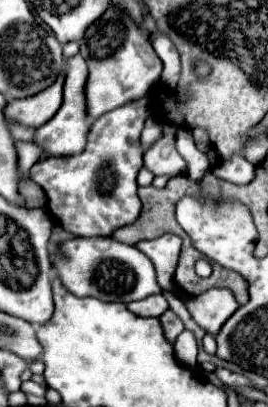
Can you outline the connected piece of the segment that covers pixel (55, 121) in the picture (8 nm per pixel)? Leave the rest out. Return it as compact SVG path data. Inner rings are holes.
M81 55L69 57L67 59L67 79L65 79L65 89L63 89L63 105L61 109L55 113L55 117L51 117L51 121L47 121L45 125L41 125L37 129L37 137L35 143L43 147L43 151L47 151L47 157L67 157L67 155L77 155L79 151L83 151L85 143L87 143L87 131L91 129L91 119L87 119L87 101L83 95L83 83L87 81L87 63Z

